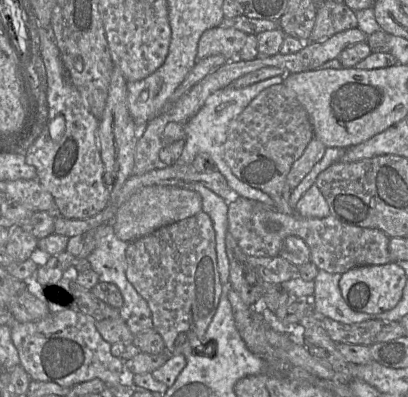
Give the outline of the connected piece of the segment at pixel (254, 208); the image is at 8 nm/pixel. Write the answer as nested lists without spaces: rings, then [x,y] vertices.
[[[242,196],[236,197],[229,204],[228,231],[243,253],[255,257],[277,256],[286,237],[298,236],[310,248],[310,261],[318,269],[330,273],[343,274],[358,266],[383,265],[392,261],[389,254],[390,237],[379,229],[349,225],[332,215],[307,218],[296,212],[284,214],[275,207],[268,207],[260,201]]]

